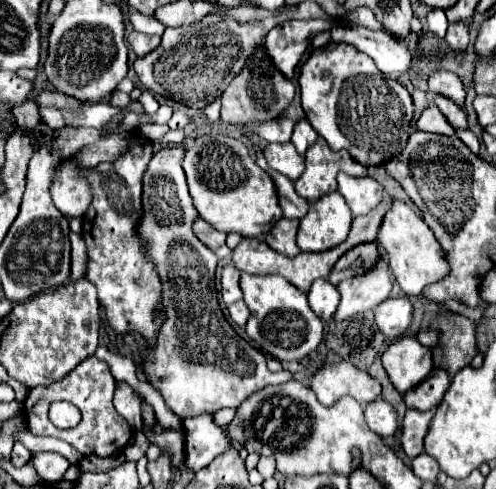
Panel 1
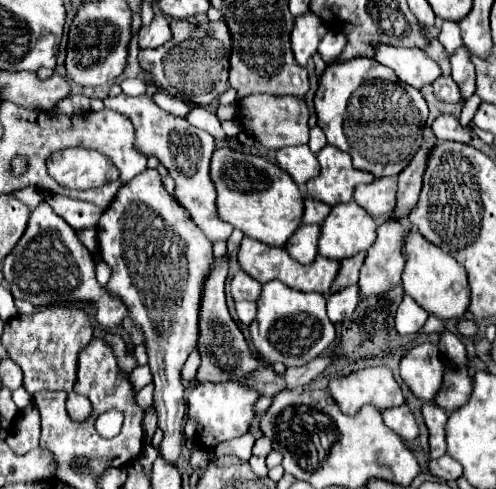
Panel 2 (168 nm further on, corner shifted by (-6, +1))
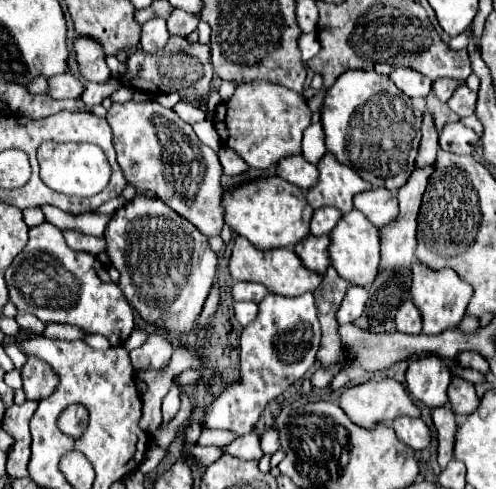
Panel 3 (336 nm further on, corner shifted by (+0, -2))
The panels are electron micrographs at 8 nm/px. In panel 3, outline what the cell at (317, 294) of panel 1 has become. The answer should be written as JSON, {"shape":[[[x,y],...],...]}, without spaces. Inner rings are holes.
{"shape":[[[358,285],[348,287],[346,297],[344,297],[344,301],[342,301],[342,305],[340,305],[338,313],[336,313],[338,323],[340,325],[354,323],[362,315],[362,311],[366,307],[366,301],[368,301],[368,291],[364,287],[358,287]]]}

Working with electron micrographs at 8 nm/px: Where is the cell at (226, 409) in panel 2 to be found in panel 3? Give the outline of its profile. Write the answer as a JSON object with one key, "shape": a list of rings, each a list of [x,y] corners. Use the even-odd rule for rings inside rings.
{"shape":[[[312,293],[300,297],[268,295],[260,303],[254,323],[250,323],[240,337],[240,373],[242,379],[224,389],[212,407],[206,411],[206,427],[228,429],[246,435],[254,429],[268,401],[282,395],[290,385],[298,383],[316,361],[320,347],[320,323]]]}

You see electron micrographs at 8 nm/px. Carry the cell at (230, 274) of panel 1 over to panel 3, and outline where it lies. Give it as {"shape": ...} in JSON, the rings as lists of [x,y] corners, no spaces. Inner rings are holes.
{"shape":[[[238,281],[234,287],[232,287],[232,295],[234,295],[234,301],[254,301],[254,303],[260,303],[270,291],[260,285],[260,283],[244,283],[244,281]]]}

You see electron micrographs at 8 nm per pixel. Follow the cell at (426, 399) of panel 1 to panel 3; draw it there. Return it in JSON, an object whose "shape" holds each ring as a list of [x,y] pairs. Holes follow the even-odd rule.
{"shape":[[[462,377],[452,379],[448,397],[450,397],[450,407],[454,409],[456,415],[470,415],[478,409],[478,403],[480,403],[480,397],[476,395],[474,385]]]}

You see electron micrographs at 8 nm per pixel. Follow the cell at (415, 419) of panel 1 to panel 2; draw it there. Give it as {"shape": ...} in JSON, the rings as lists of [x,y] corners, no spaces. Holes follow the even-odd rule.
{"shape":[[[434,402],[422,406],[422,416],[428,428],[428,444],[430,444],[430,458],[438,458],[446,452],[444,444],[444,424],[448,420],[448,412],[438,408]]]}

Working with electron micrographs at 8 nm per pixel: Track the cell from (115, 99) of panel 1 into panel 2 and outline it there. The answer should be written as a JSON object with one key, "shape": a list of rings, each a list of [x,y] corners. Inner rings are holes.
{"shape":[[[120,94],[120,96],[108,96],[104,98],[104,106],[110,108],[110,110],[116,110],[116,112],[122,112],[124,116],[128,116],[136,128],[136,148],[150,156],[158,156],[158,160],[168,168],[170,176],[176,180],[176,200],[190,212],[194,224],[206,234],[206,238],[210,242],[218,242],[218,240],[228,240],[230,234],[232,234],[232,226],[222,222],[218,216],[216,216],[216,190],[210,182],[210,176],[208,176],[208,168],[210,168],[210,156],[216,148],[216,142],[214,138],[188,124],[184,118],[178,118],[178,116],[172,116],[168,114],[166,110],[158,108],[150,96],[126,96],[126,94]]]}

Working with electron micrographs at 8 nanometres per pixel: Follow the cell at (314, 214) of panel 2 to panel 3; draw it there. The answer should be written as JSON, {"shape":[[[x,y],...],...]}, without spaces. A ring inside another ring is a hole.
{"shape":[[[322,207],[322,209],[316,209],[314,211],[314,217],[312,217],[312,223],[310,223],[310,231],[312,235],[320,237],[320,235],[328,235],[338,219],[342,217],[342,211],[338,211],[336,207]]]}

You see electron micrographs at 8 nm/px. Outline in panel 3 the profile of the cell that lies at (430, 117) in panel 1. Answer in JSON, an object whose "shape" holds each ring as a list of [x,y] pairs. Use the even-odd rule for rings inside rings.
{"shape":[[[448,123],[440,131],[440,147],[456,155],[472,155],[480,147],[480,137],[462,123]]]}

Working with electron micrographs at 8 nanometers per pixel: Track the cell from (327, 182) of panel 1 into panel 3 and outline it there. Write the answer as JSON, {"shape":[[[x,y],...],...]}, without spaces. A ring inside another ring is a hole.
{"shape":[[[326,153],[320,163],[320,181],[306,191],[308,203],[318,207],[336,207],[344,213],[352,209],[352,197],[362,191],[370,191],[372,185],[366,183],[352,167],[346,167],[334,159],[332,153]]]}

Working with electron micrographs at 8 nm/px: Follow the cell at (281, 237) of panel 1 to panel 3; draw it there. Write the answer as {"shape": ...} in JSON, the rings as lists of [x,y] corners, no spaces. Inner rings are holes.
{"shape":[[[322,235],[322,237],[306,237],[302,239],[294,251],[298,253],[298,257],[302,259],[302,263],[310,269],[310,271],[318,271],[320,275],[326,273],[328,265],[330,265],[330,257],[328,257],[328,245],[330,245],[330,237]]]}

